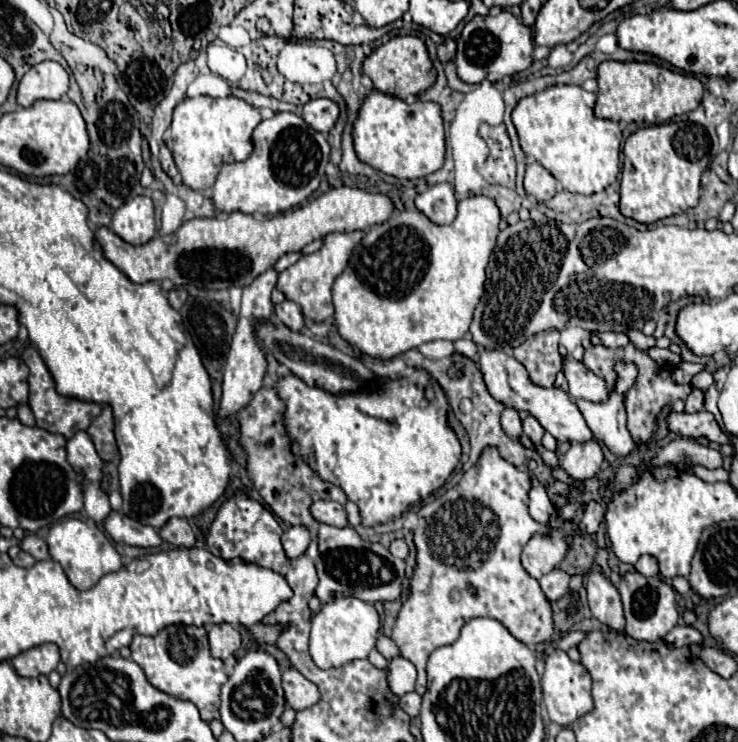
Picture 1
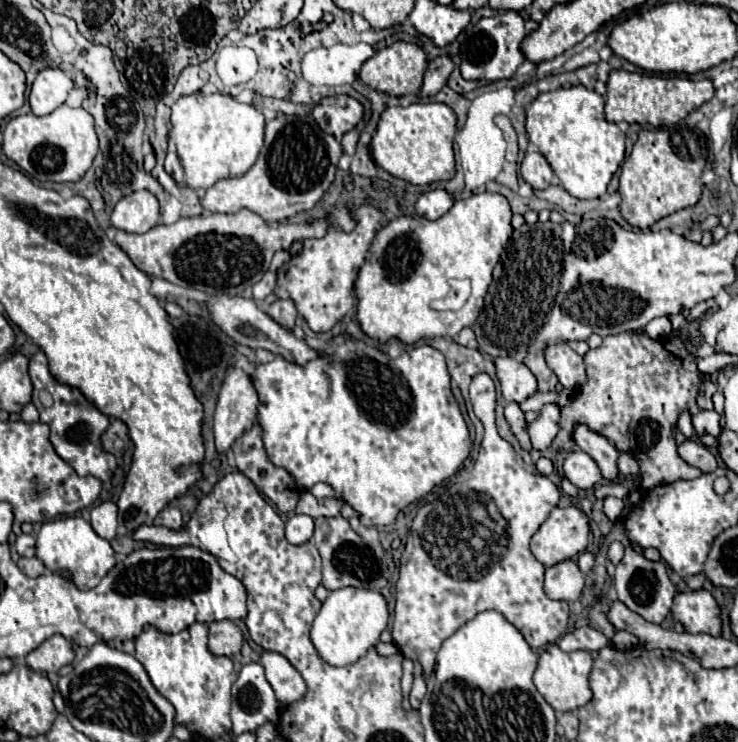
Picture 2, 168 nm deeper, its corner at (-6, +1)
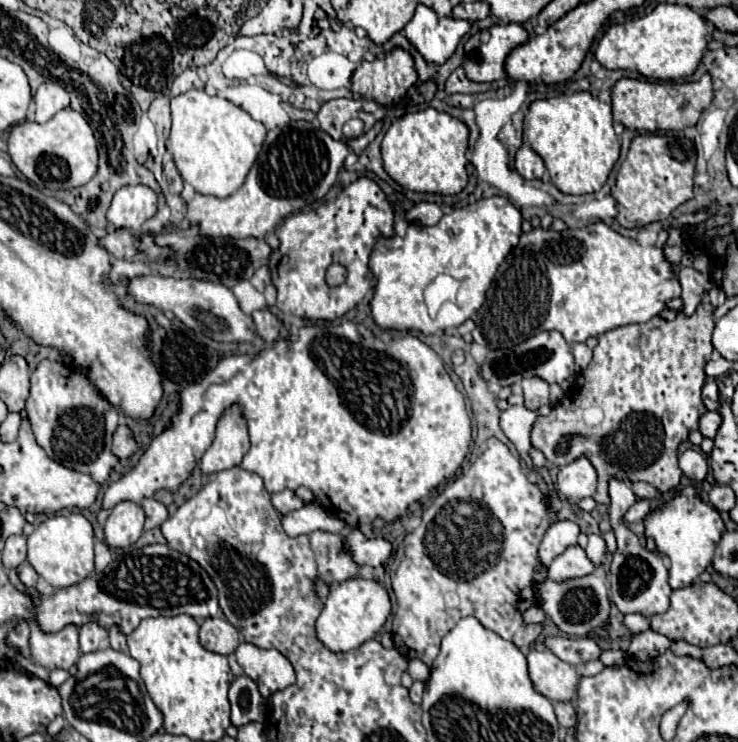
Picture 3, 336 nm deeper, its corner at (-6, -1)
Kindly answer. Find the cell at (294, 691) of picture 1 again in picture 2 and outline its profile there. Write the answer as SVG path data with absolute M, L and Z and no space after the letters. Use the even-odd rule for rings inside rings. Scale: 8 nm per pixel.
M263 653L261 663L267 673L267 681L271 683L277 699L281 705L291 705L295 701L305 699L307 695L307 683L299 675L299 671L279 653Z

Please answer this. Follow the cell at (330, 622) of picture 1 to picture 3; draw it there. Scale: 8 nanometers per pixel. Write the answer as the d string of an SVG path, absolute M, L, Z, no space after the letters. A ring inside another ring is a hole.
M347 579L331 587L325 607L317 619L317 637L335 653L351 651L373 639L373 635L385 625L389 613L391 601L383 585L373 579Z

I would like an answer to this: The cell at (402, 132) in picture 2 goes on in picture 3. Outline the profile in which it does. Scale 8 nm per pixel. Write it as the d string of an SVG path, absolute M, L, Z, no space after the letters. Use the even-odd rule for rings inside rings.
M429 107L425 111L407 113L401 119L395 119L383 137L381 153L387 175L401 187L417 193L455 195L469 183L467 147L467 125L447 113L439 113Z

